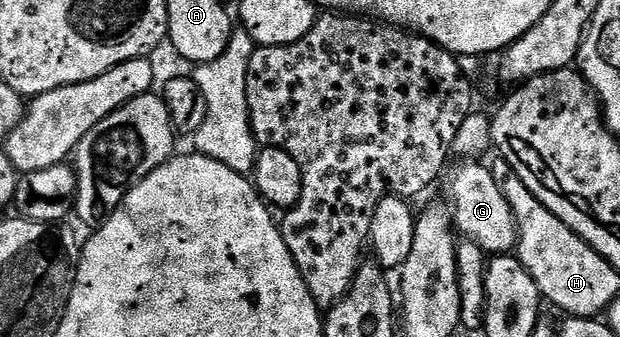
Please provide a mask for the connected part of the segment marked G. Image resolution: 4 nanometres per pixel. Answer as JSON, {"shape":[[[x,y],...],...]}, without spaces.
{"shape":[[[467,159],[459,165],[455,170],[452,168],[451,173],[451,201],[449,200],[449,208],[453,214],[453,225],[466,240],[477,243],[477,247],[481,247],[483,252],[488,255],[507,255],[516,248],[517,245],[517,222],[513,211],[509,207],[509,203],[505,199],[505,195],[501,195],[501,187],[497,187],[497,183],[493,179],[490,168],[486,164],[480,163],[475,159]]]}

